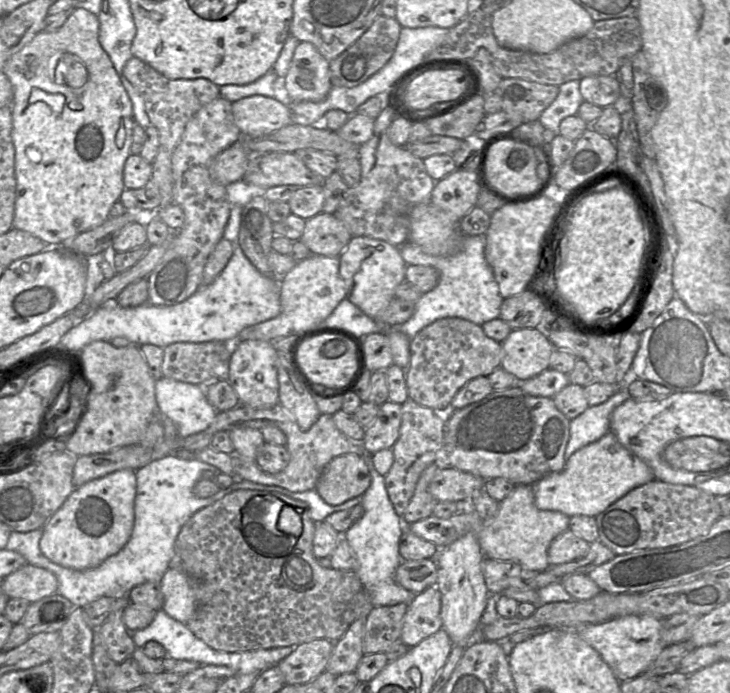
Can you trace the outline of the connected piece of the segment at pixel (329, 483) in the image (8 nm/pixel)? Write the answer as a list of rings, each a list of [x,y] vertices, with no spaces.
[[[346,453],[333,458],[324,468],[315,490],[330,505],[339,505],[362,496],[371,484],[364,456]]]

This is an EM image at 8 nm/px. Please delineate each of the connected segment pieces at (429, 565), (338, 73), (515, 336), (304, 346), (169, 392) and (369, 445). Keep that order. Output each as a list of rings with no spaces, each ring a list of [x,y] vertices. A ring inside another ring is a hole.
[[[433,558],[401,561],[396,570],[396,581],[406,590],[419,594],[436,584],[438,568]]]
[[[382,14],[356,42],[330,61],[330,81],[336,87],[356,87],[379,71],[392,57],[400,35],[401,25],[396,18]]]
[[[513,329],[501,344],[501,367],[513,374],[518,382],[550,368],[555,347],[541,329]]]
[[[322,334],[303,339],[294,350],[294,358],[299,371],[307,381],[326,387],[346,384],[356,369],[354,343],[336,334]]]
[[[167,377],[155,381],[155,398],[160,415],[175,424],[178,436],[182,438],[205,430],[213,422],[217,413],[207,400],[204,387]]]
[[[387,400],[379,406],[379,411],[371,425],[365,429],[362,440],[366,453],[392,448],[399,437],[402,404]]]

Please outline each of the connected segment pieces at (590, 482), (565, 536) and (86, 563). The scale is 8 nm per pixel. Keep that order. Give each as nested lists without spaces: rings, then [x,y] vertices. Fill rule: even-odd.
[[[608,431],[599,440],[574,452],[562,470],[544,476],[532,487],[535,504],[541,510],[558,511],[569,517],[596,517],[632,489],[653,480],[652,469]]]
[[[567,529],[551,542],[548,549],[549,564],[559,565],[584,558],[590,544]]]
[[[121,469],[76,487],[42,528],[42,553],[60,566],[86,570],[118,553],[131,537],[135,522],[136,472]]]

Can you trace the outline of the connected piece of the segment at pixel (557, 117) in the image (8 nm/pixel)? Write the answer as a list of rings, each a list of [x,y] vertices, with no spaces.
[[[572,80],[561,84],[556,99],[541,113],[540,123],[555,133],[558,133],[560,122],[576,115],[583,97],[580,93],[580,80]]]

